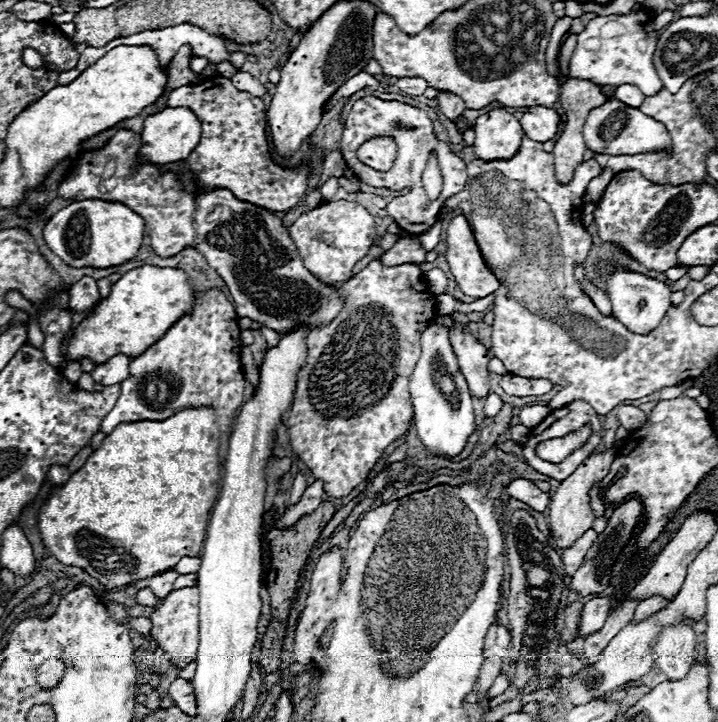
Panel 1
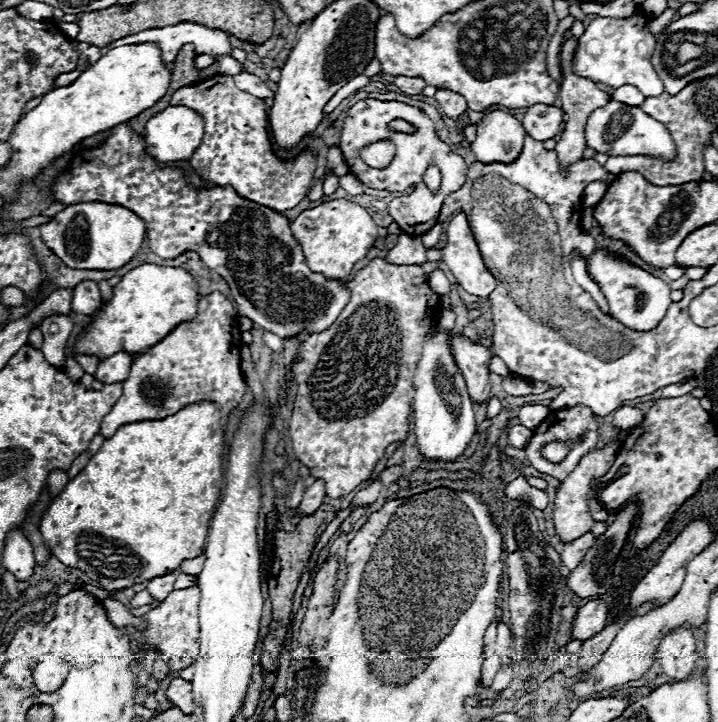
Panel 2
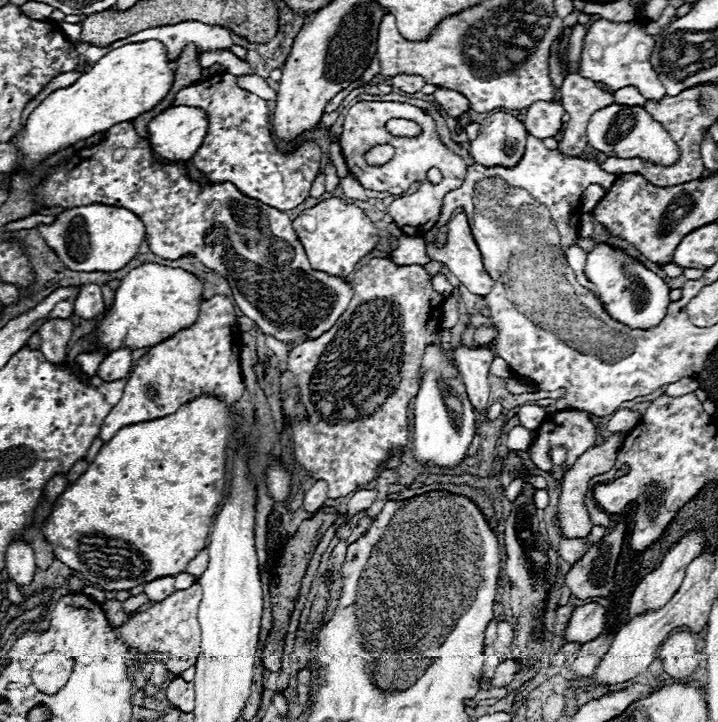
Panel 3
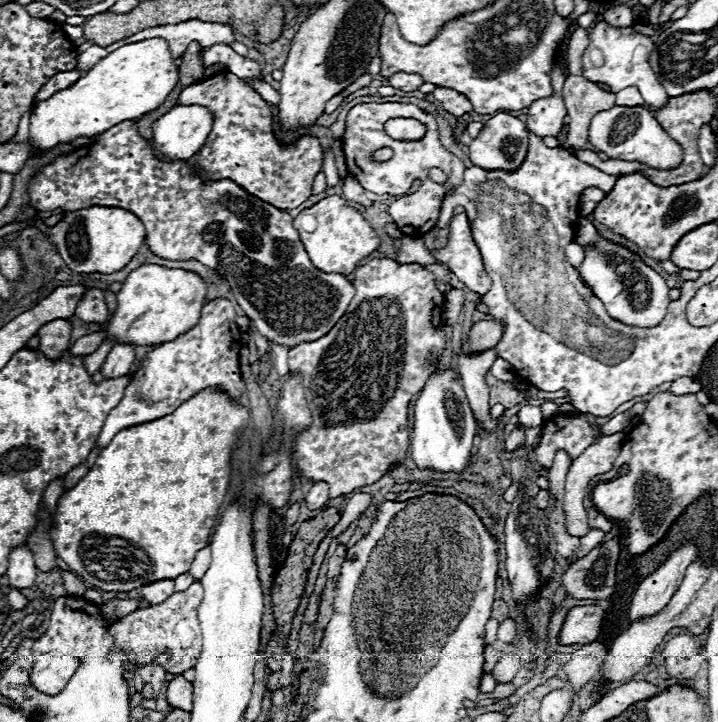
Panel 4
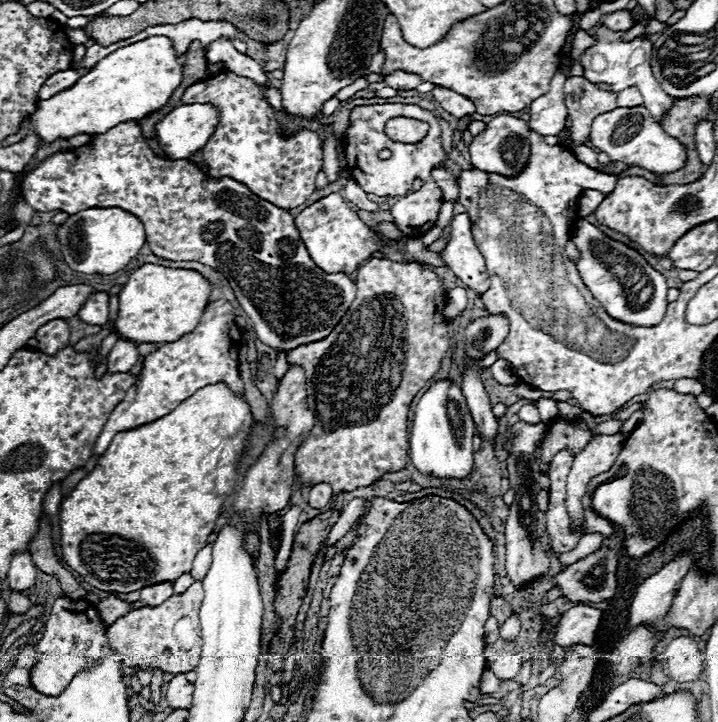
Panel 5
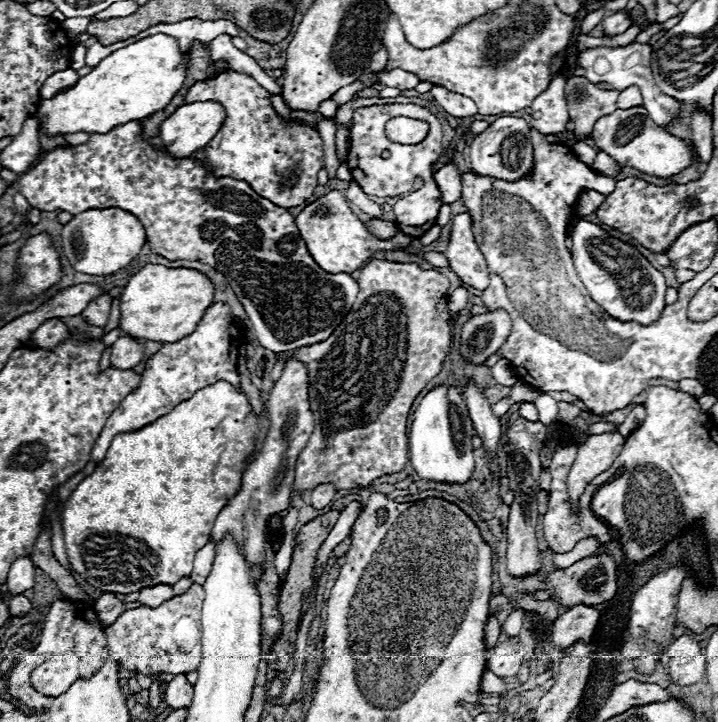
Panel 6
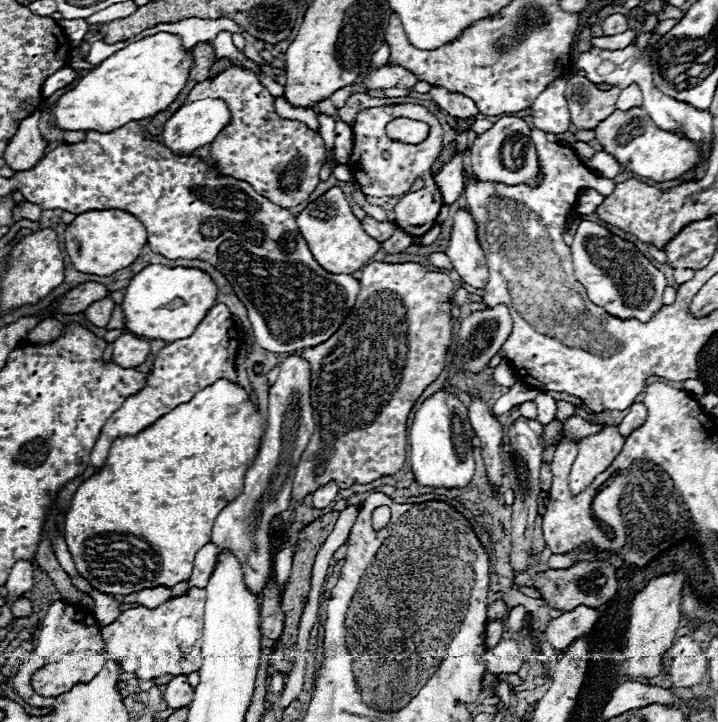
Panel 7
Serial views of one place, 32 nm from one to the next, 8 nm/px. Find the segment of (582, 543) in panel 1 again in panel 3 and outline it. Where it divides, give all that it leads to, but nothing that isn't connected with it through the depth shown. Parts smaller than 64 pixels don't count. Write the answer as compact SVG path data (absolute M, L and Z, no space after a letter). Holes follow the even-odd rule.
M558 536L558 554L572 566L576 564L576 560L582 558L582 554L586 552L584 544L580 538L566 538L566 536Z

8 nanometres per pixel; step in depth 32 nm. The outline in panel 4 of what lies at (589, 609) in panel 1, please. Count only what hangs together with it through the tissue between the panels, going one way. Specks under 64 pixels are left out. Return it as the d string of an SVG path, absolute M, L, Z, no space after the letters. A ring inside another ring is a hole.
M574 606L562 624L558 634L560 646L570 644L590 644L598 638L602 626L604 610L598 606Z

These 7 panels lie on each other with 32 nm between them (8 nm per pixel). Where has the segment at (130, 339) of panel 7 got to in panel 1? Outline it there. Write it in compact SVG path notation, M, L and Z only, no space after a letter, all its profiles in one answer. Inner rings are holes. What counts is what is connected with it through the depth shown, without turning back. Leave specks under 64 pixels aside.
M116 354L108 362L98 364L96 370L90 372L90 376L94 378L94 382L102 386L120 384L122 380L128 378L128 366L130 366L130 358L126 354Z

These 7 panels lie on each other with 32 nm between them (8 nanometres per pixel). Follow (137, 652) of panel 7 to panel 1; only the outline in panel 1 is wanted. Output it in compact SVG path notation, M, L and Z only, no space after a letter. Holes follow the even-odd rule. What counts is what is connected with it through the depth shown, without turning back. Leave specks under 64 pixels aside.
M196 586L172 590L150 614L150 634L160 650L164 650L170 658L170 664L176 668L184 668L196 660L198 654L198 598L200 592Z

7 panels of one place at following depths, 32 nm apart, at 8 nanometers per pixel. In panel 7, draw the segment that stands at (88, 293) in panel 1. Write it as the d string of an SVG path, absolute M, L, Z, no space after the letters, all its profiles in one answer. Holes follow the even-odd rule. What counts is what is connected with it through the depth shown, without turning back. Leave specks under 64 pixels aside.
M104 298L104 300L98 300L96 304L90 304L84 312L88 316L88 320L94 324L94 326L100 326L100 328L106 328L110 316L112 316L112 310L114 310L114 302L112 298Z

